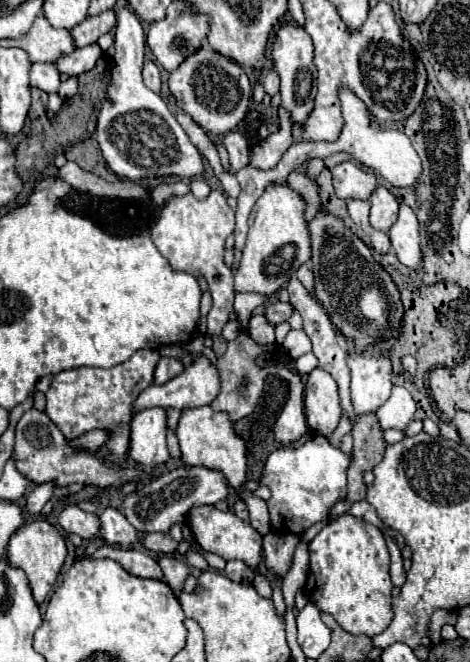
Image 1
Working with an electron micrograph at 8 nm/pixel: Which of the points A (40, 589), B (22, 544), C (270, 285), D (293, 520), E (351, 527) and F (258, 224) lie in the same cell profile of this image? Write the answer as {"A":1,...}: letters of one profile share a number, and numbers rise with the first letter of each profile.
{"A":1,"B":1,"C":2,"D":3,"E":4,"F":2}

